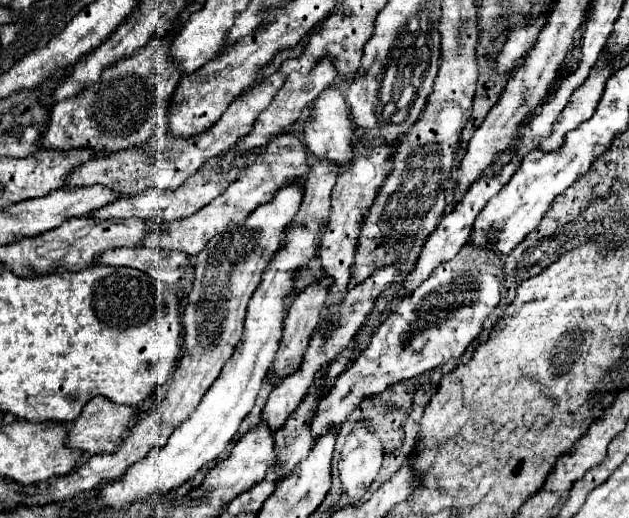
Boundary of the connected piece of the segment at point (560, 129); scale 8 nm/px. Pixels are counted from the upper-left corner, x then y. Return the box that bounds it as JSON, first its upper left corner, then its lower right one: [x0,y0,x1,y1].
[539,53,613,151]

